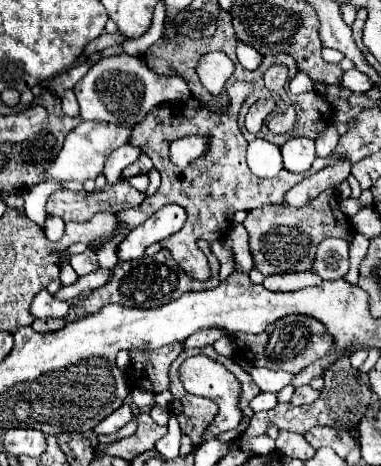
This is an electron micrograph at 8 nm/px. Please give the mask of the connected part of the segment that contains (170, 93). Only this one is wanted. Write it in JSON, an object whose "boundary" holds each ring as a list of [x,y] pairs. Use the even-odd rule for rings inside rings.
{"boundary":[[[130,54],[100,58],[88,70],[88,74],[76,82],[72,90],[78,98],[80,116],[84,120],[114,122],[126,128],[134,128],[136,124],[140,124],[146,118],[146,114],[162,102],[186,102],[192,96],[188,80],[184,80],[182,76],[156,74],[144,64],[144,60]]]}

